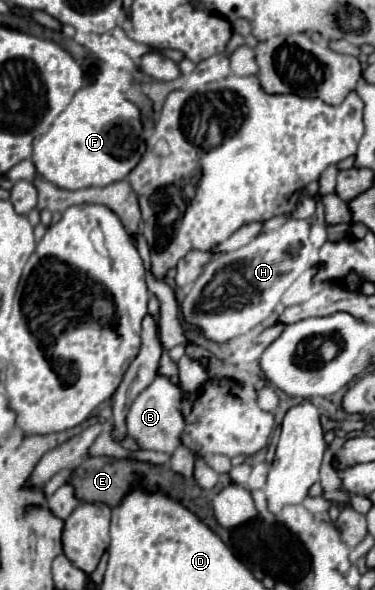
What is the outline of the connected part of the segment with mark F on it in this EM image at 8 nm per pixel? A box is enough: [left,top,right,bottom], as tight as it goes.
[32,86,146,190]

